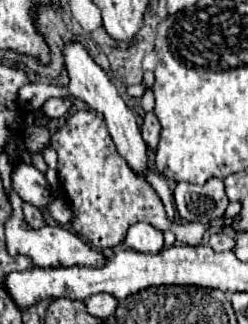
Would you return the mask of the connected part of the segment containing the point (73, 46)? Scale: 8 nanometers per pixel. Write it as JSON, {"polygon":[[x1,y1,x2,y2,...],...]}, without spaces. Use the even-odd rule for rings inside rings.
{"polygon":[[73,40,71,42,63,42,63,60,65,60,65,70,69,74,69,84,65,88,45,88,45,84,27,84,27,86,23,86,23,90,19,90,19,102,27,110,35,110,35,108,41,108,43,102,47,98,51,98,51,96,55,96,55,98,73,96,73,98,85,100,85,104,89,108,93,108,95,112,101,112,105,116,107,128,109,128,109,132,111,132,111,136,113,136,113,140,117,144,117,150,127,160,127,164,137,174,145,174,145,168,147,168,147,146,145,146,145,142,141,138,141,132,137,128,133,112,123,102,123,98,119,96,117,88,109,80,109,76,103,72,103,68,99,64,95,64,91,54,79,42,73,42]]}

